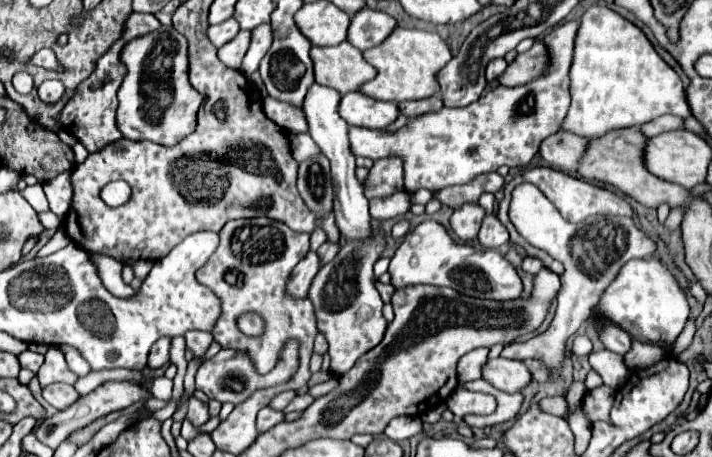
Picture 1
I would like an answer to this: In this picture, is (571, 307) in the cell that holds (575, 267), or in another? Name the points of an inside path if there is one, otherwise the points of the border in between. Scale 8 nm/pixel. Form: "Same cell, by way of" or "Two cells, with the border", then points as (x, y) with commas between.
Same cell, by way of (574, 287)

